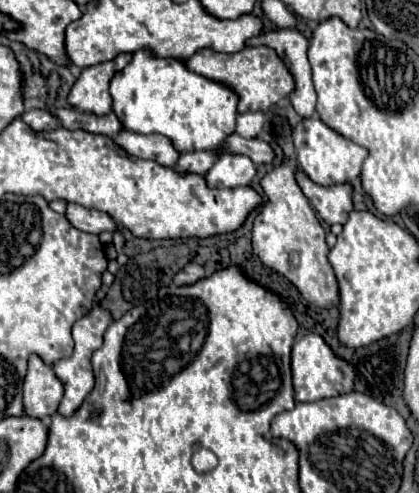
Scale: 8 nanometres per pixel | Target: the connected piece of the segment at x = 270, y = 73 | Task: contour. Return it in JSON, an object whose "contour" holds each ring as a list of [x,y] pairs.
{"contour":[[[245,47],[237,53],[217,53],[213,49],[201,49],[187,61],[187,69],[233,89],[239,97],[239,107],[237,107],[239,113],[247,111],[267,113],[295,87],[291,73],[283,65],[283,61],[279,61],[277,53],[271,47]]]}

